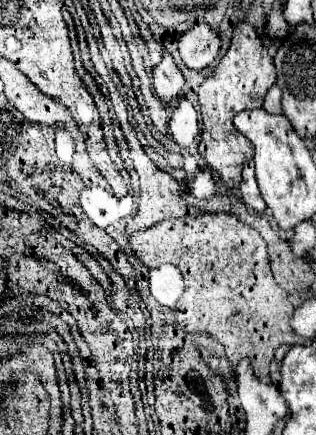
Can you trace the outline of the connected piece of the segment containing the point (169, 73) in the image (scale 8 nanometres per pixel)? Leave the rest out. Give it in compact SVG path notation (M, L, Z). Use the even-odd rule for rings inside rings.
M164 53L160 65L154 69L152 85L154 85L154 93L164 103L170 103L172 99L176 99L176 97L182 95L184 77L182 77L180 69L174 65L174 59L172 59L170 53Z

